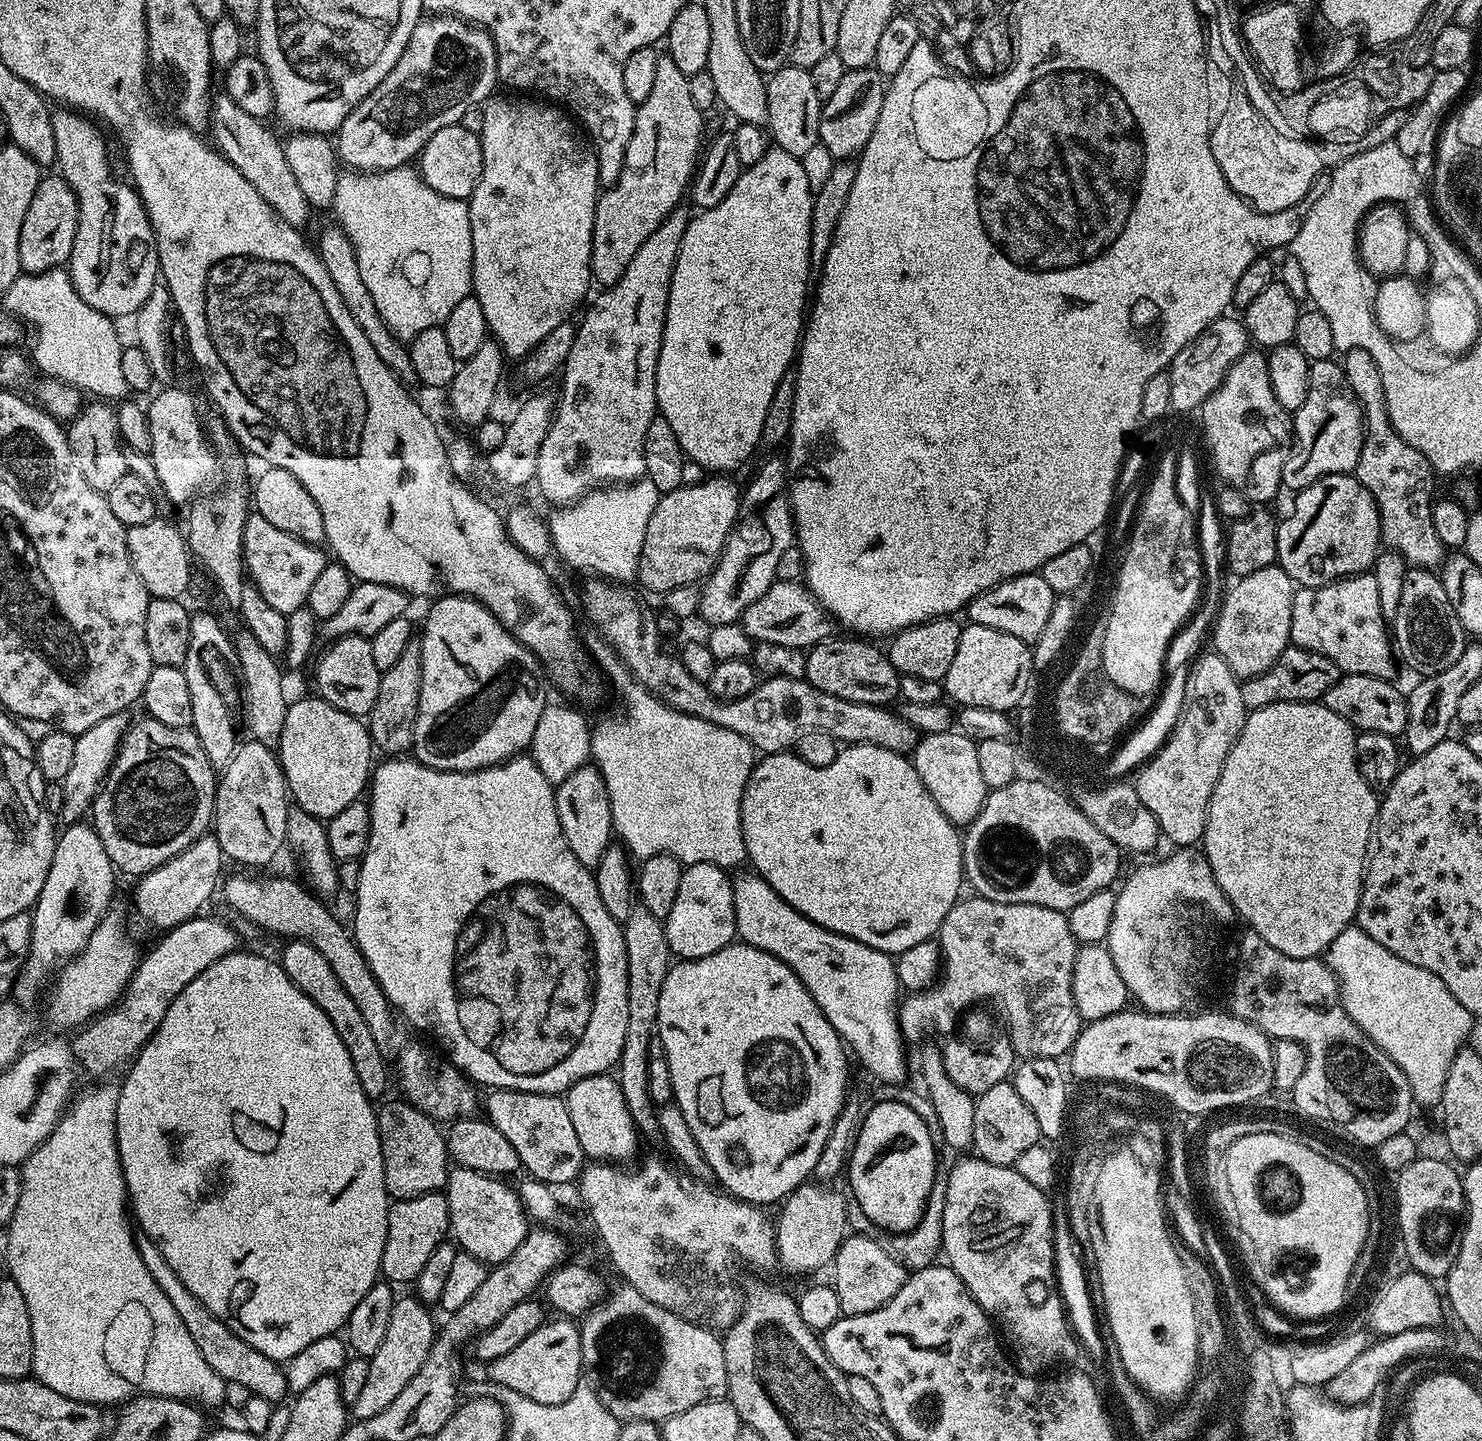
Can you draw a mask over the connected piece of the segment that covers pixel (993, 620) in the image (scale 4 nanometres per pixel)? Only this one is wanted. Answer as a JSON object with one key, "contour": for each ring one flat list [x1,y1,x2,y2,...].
{"contour":[[1043,575,1015,576,974,598,967,606,966,615,971,623,990,626,990,630,1002,630,1002,634,1014,634,1025,644,1035,645,1050,619,1054,593,1046,586]]}

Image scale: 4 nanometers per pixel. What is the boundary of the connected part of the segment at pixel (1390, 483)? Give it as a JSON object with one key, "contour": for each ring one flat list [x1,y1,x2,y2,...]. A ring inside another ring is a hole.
{"contour":[[1352,348,1343,353,1342,367,1364,416,1364,441,1354,475,1374,498,1380,519,1381,541,1411,567,1439,569,1446,559,1446,549,1438,534,1434,534,1432,521,1432,491,1438,481,1437,473,1432,471,1430,461,1394,430,1386,410,1382,374,1378,374,1374,358,1370,358,1366,350]]}

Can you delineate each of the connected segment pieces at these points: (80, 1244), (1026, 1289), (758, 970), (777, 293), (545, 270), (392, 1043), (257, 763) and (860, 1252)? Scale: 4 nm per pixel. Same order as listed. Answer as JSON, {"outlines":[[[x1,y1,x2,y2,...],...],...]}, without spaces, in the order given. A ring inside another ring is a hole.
{"outlines":[[[100,1082,100,1083,97,1083,97,1084,100,1084,100,1085,98,1085,98,1086,97,1086,97,1088,92,1088,92,1089,90,1089,90,1090,89,1090,89,1092,84,1092,84,1093,82,1093,82,1094,81,1094,81,1096,80,1096,80,1093,79,1093,79,1095,77,1095,77,1096,76,1096,76,1097,75,1097,75,1099,73,1099,73,1100,72,1100,72,1101,71,1101,71,1103,69,1103,69,1105,68,1105,68,1107,67,1107,67,1109,66,1109,66,1111,65,1111,65,1113,64,1113,64,1115,63,1115,63,1116,61,1116,61,1117,60,1117,60,1121,58,1121,58,1123,57,1123,57,1124,56,1124,56,1125,55,1125,55,1126,54,1126,54,1130,53,1130,53,1131,52,1131,52,1132,51,1132,51,1134,50,1134,50,1135,48,1135,48,1137,47,1137,47,1138,46,1138,46,1142,42,1142,42,1146,38,1146,38,1150,34,1150,34,1154,30,1154,30,1158,29,1158,29,1159,28,1159,28,1160,26,1160,26,1161,24,1161,24,1163,23,1163,23,1165,22,1165,22,1175,21,1175,21,1178,20,1178,20,1181,21,1181,21,1182,22,1182,22,1190,21,1190,21,1191,20,1191,20,1197,19,1197,19,1198,18,1198,18,1206,17,1206,17,1207,16,1207,16,1209,15,1209,15,1210,14,1210,14,1218,13,1218,13,1219,12,1219,12,1220,11,1220,11,1222,10,1222,10,1223,9,1223,9,1224,8,1224,8,1227,7,1227,7,1229,6,1229,6,1235,8,1235,8,1272,7,1272,7,1275,8,1275,8,1276,9,1276,9,1277,10,1277,10,1278,11,1278,11,1279,12,1279,12,1280,13,1280,13,1281,14,1281,14,1282,18,1282,18,1290,22,1290,22,1298,26,1298,26,1306,27,1306,27,1307,28,1307,28,1309,29,1309,29,1310,30,1310,30,1326,31,1326,31,1327,32,1327,32,1370,31,1370,31,1375,32,1375,32,1376,33,1376,33,1377,35,1377,35,1379,37,1379,37,1380,40,1380,40,1381,41,1381,41,1382,43,1382,43,1383,44,1383,44,1384,45,1384,45,1385,46,1385,46,1386,50,1386,50,1390,58,1390,58,1394,66,1394,66,1398,74,1398,74,1399,75,1399,75,1400,77,1400,77,1401,78,1401,78,1402,86,1402,86,1403,87,1403,87,1404,98,1404,98,1405,101,1405,101,1406,107,1406,107,1404,116,1404,116,1403,117,1403,117,1404,116,1404,116,1405,119,1405,119,1404,120,1404,120,1403,121,1403,121,1402,127,1402,127,1401,129,1401,129,1400,131,1400,131,1399,132,1399,132,1397,133,1397,133,1396,135,1396,135,1395,137,1395,137,1394,143,1394,143,1395,145,1395,145,1396,169,1396,169,1397,170,1397,170,1398,174,1398,174,1399,175,1399,175,1400,187,1400,187,1401,189,1401,189,1402,195,1402,195,1403,196,1403,196,1404,197,1404,197,1405,200,1405,200,1406,205,1406,205,1405,204,1405,204,1404,209,1404,209,1406,210,1406,210,1407,212,1407,212,1408,216,1408,216,1407,218,1407,218,1406,219,1406,219,1407,221,1407,221,1405,223,1405,223,1404,224,1404,224,1386,225,1386,225,1383,226,1383,226,1381,225,1381,225,1380,223,1380,223,1378,221,1378,221,1376,219,1376,219,1375,218,1375,218,1374,214,1374,214,1370,210,1370,210,1366,206,1366,206,1358,202,1358,202,1354,201,1354,201,1353,200,1353,200,1351,199,1351,199,1350,198,1350,198,1346,194,1346,194,1338,190,1338,190,1334,189,1334,189,1333,188,1333,188,1332,187,1332,187,1331,186,1331,186,1326,185,1326,185,1325,184,1325,184,1324,183,1324,183,1322,182,1322,182,1318,178,1318,178,1314,177,1314,177,1313,176,1313,176,1311,174,1311,174,1306,170,1306,170,1298,166,1298,166,1294,162,1294,162,1290,158,1290,158,1282,154,1282,154,1278,150,1278,150,1270,146,1270,146,1262,142,1262,142,1258,141,1258,141,1257,140,1257,140,1255,139,1255,139,1254,138,1254,138,1250,137,1250,137,1249,136,1249,136,1236,135,1236,135,1235,134,1235,134,1232,131,1232,131,1230,130,1230,130,1229,128,1229,128,1220,129,1220,129,1224,130,1224,130,1208,129,1208,129,1205,128,1205,128,1203,129,1203,129,1199,128,1199,128,1189,127,1189,127,1188,125,1188,125,1187,124,1187,124,1171,123,1171,123,1170,122,1170,122,1166,121,1166,121,1165,120,1165,120,1151,119,1151,119,1150,118,1150,118,1146,117,1146,117,1145,116,1145,116,1115,117,1115,117,1114,118,1114,118,1098,119,1098,119,1097,120,1097,120,1090,119,1090,119,1087,117,1087,117,1085,116,1085,116,1084,115,1084,115,1083,114,1083,114,1084,113,1084,113,1085,112,1085,112,1084,104,1084,104,1083,108,1083,108,1082]],[[968,1158,957,1159,960,1161,949,1170,948,1185,942,1195,941,1238,943,1255,948,1255,947,1267,962,1278,978,1306,982,1306,982,1310,989,1313,1001,1329,1004,1327,1016,1339,1021,1354,1025,1356,1023,1367,1029,1373,1039,1373,1039,1368,1067,1354,1070,1339,1069,1320,1053,1271,1054,1211,1048,1205,1046,1193,1031,1182,1026,1182,1015,1167,979,1158,964,1159]],[[743,942,728,944,714,954,706,954,706,958,673,963,666,974,666,982,662,982,662,994,658,998,656,1032,658,1043,664,1047,664,1057,668,1059,670,1066,674,1103,680,1107,682,1114,686,1114,686,1123,690,1125,690,1134,694,1134,694,1142,698,1142,706,1162,710,1162,715,1183,727,1195,757,1206,772,1203,775,1205,812,1176,814,1166,822,1154,822,1146,826,1146,826,1138,830,1138,830,1130,834,1130,834,1122,844,1108,845,1099,849,1095,850,1056,844,1041,840,1039,834,1026,830,1026,826,1014,818,1006,818,1002,814,1002,814,998,806,990,803,982,792,973,790,966]],[[770,146,766,150,766,154,762,158,758,158,758,162,754,162,754,166,743,169,741,171,738,182,734,182,734,187,730,189,730,194,726,194,726,198,722,198,722,202,718,202,718,206,710,206,703,210,697,211,695,215,689,219,686,226,686,234,682,234,682,246,678,250,678,262,674,266,674,278,670,282,670,298,668,299,668,309,666,310,666,322,664,323,664,337,662,338,662,346,658,354,658,366,656,367,656,406,658,414,662,418,666,418,666,422,670,422,671,428,674,429,674,435,678,437,678,446,682,446,685,457,698,463,699,466,712,474,732,474,735,468,740,468,752,456,755,448,761,447,760,435,762,434,762,425,766,422,766,410,770,407,770,401,774,398,774,390,778,390,778,386,782,382,784,376,789,375,790,369,793,367,794,361,798,356,798,349,802,339,802,333,806,323,806,305,810,300,810,280,808,284,808,275,814,272,812,263,810,262,810,214,812,213,812,187,810,182,806,182,806,170,802,170,802,162,799,156,791,156,786,154,786,150]],[[497,95,483,105,484,117,482,130,478,133,482,142,482,174,478,178,478,186,474,186,472,195,468,197,468,213,470,214,470,234,472,235,472,291,471,295,482,306,482,314,488,323,488,331,494,337,500,349,509,361,523,361,524,357,535,352,538,345,557,326,565,323,568,316,580,303,585,303,584,295,588,292,588,284,592,278,592,231,594,230,594,214,596,202,602,191,600,171,596,161,596,153,585,133,578,127,577,121,563,107,552,102,541,102,536,98,520,98,524,100,507,100]],[[232,876,223,881,222,896,233,908,236,916,245,918,265,933,277,932,283,938,305,940,312,944,330,962,334,974,338,974,338,982,346,986,346,994,354,998,354,1006,362,1010,362,1019,370,1026,370,1035,378,1042,378,1050,382,1050,388,1058,401,1047,400,1034,396,1030,397,1015,392,1003,386,998,382,986,374,978,362,950,349,929,327,908,319,895,313,894,303,883,287,880,284,876,272,876,269,880,251,880,248,876]],[[248,738,222,769,216,785,214,835,229,861,260,868,268,864,285,847,286,822,290,811,288,784,280,768,277,753,269,745]],[[859,1234,849,1235,840,1245,834,1261,835,1268,834,1287,845,1316,870,1314,878,1310,883,1304,890,1302,890,1298,894,1298,898,1290,902,1290,906,1279,906,1268,899,1260,892,1257,883,1245]]]}

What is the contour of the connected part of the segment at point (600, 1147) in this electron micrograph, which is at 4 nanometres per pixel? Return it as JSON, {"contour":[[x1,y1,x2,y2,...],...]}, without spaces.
{"contour":[[615,1075,582,1078,563,1093,563,1098,566,1110,570,1110,570,1122,574,1122,574,1134,578,1134,578,1142,589,1161,617,1162,635,1154,638,1129,630,1118,630,1110,626,1110,626,1098]]}

